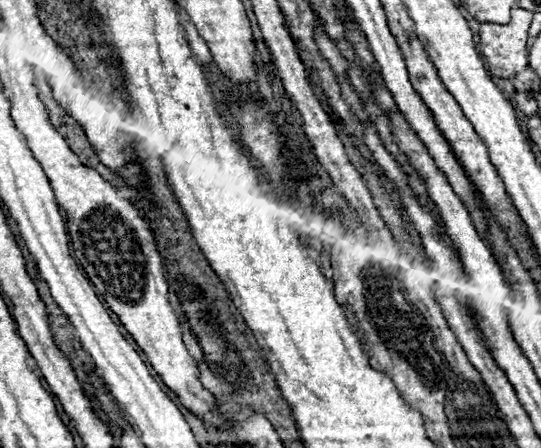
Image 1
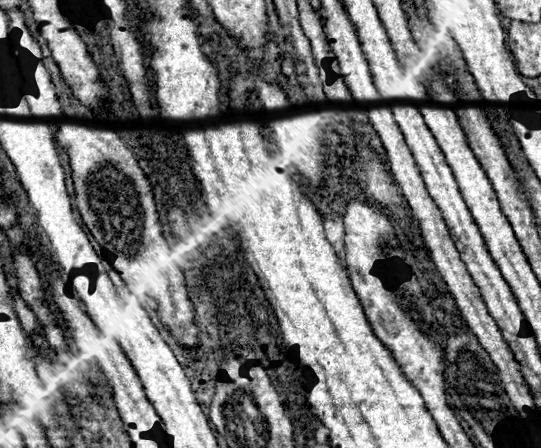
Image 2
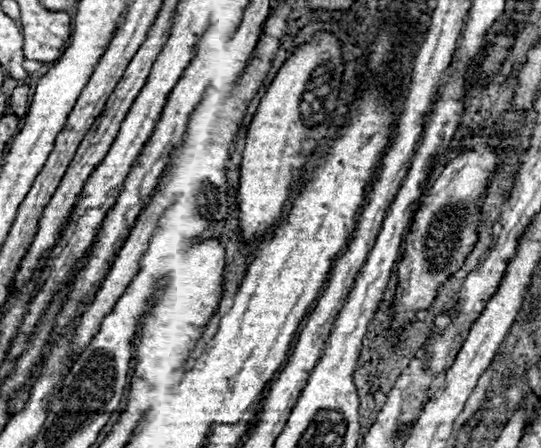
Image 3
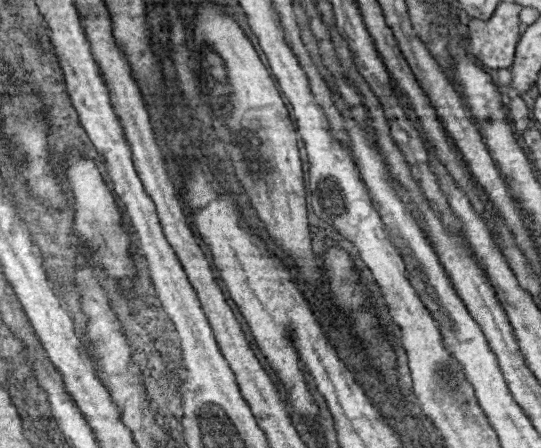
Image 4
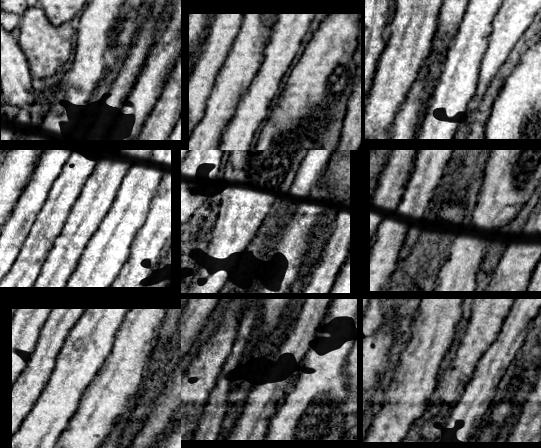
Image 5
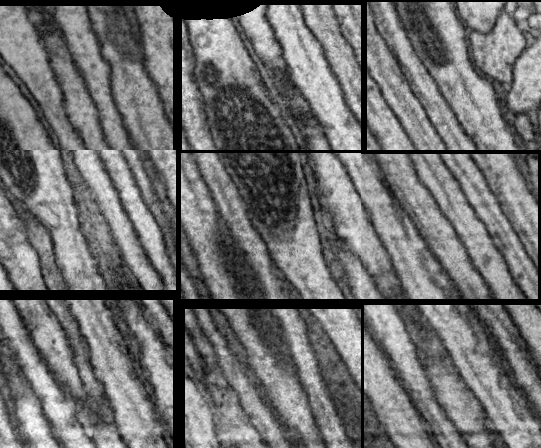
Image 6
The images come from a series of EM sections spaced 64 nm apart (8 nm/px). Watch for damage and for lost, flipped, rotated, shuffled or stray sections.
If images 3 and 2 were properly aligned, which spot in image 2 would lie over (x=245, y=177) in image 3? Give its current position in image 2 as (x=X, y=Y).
(x=327, y=144)

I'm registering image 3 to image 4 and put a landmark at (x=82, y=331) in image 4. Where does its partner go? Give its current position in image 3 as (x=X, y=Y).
(x=458, y=337)

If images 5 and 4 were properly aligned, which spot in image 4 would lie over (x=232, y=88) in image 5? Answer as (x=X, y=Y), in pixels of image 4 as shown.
(x=314, y=62)

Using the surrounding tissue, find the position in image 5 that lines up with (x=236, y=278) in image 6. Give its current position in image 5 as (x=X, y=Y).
(x=303, y=238)

